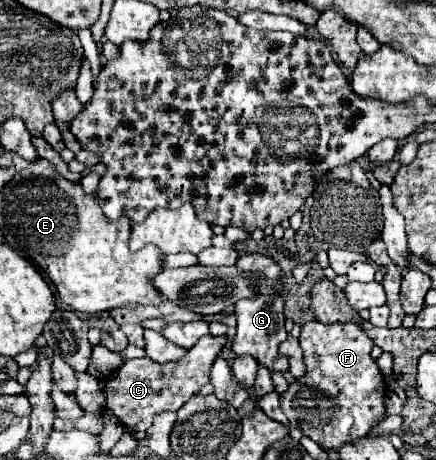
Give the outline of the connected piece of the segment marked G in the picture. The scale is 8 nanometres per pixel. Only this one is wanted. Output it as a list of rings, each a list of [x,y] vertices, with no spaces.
[[[248,253],[242,255],[236,261],[236,269],[242,269],[242,273],[262,273],[262,277],[266,277],[266,281],[262,281],[262,289],[258,289],[258,297],[250,297],[250,299],[242,299],[236,301],[234,305],[234,315],[238,317],[238,333],[232,341],[232,351],[236,355],[252,355],[254,359],[258,359],[260,365],[268,367],[268,369],[276,369],[276,371],[286,371],[288,369],[288,359],[282,357],[278,353],[278,345],[282,341],[286,341],[288,333],[284,329],[284,299],[280,293],[276,293],[276,279],[280,275],[278,265],[274,263],[272,257],[260,255],[260,253]]]

